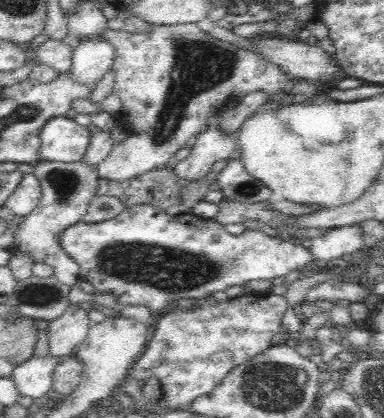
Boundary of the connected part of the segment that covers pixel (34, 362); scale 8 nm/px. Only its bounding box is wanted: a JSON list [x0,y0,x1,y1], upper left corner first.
[10,355,58,400]

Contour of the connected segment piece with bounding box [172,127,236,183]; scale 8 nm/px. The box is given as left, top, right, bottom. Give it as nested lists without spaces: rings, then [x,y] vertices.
[[[220,127],[207,128],[206,132],[199,134],[191,143],[190,149],[189,155],[183,160],[178,160],[172,168],[176,177],[185,183],[208,179],[208,172],[226,162],[230,153],[236,150],[236,133],[224,135]]]

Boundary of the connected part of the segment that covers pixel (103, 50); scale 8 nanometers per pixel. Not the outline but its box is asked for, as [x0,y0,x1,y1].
[70,37,114,88]

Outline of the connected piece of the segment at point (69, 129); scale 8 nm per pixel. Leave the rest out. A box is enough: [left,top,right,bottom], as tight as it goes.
[40,116,93,162]

